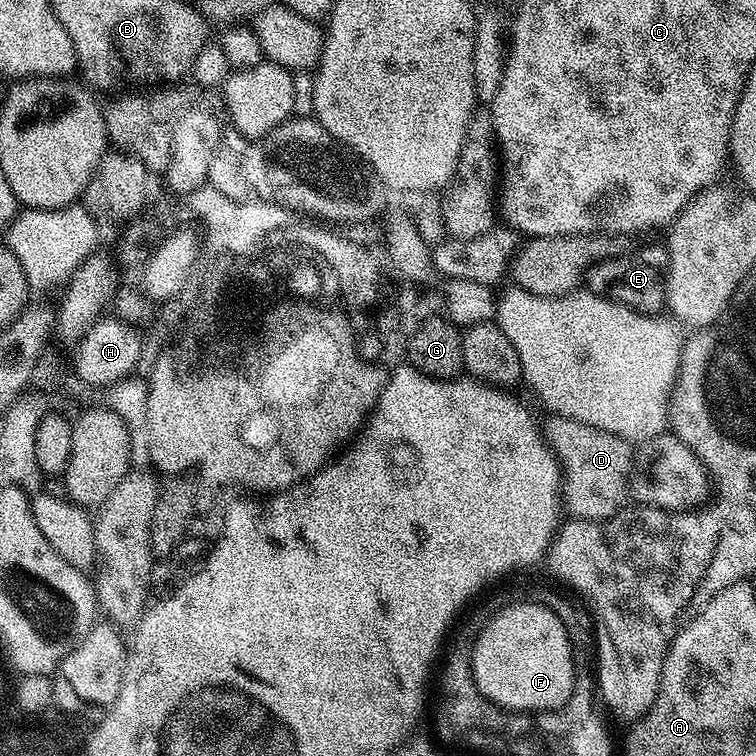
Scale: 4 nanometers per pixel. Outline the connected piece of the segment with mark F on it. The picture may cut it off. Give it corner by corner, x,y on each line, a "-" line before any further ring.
520,598
515,604
506,605
499,609
496,613
489,615
483,621
481,630
474,637
472,645
472,677
478,686
478,690
490,702
494,702
500,708
507,708
510,712
523,712
525,714
537,714
544,711
552,711
555,708
563,708
570,698
575,686
575,662
572,657
571,635
569,625
562,622
562,618
558,618
558,614
554,614
554,610
550,610
544,604
539,604
532,598

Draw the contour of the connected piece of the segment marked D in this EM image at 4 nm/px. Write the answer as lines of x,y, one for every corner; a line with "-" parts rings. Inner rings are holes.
555,414
543,421
544,440
552,450
556,461
560,463
562,481
562,504
569,517
578,520
609,520
614,513
621,511
626,497
630,492
630,477
634,463
634,448
629,441
623,440
618,434
610,434
610,430
598,430
598,426
586,426
586,422
574,422
565,416

